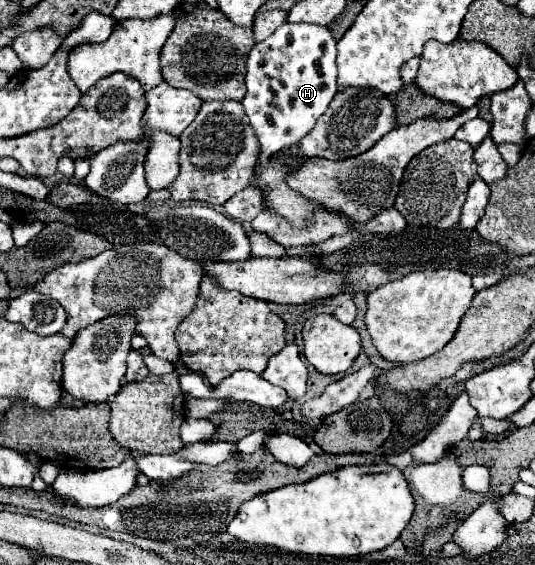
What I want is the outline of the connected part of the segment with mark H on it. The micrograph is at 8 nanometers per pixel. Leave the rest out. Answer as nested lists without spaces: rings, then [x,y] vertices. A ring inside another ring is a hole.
[[[285,22],[269,38],[255,44],[247,58],[247,94],[243,110],[261,144],[258,160],[267,164],[275,152],[291,148],[311,132],[337,92],[337,48],[331,30],[313,24]]]

